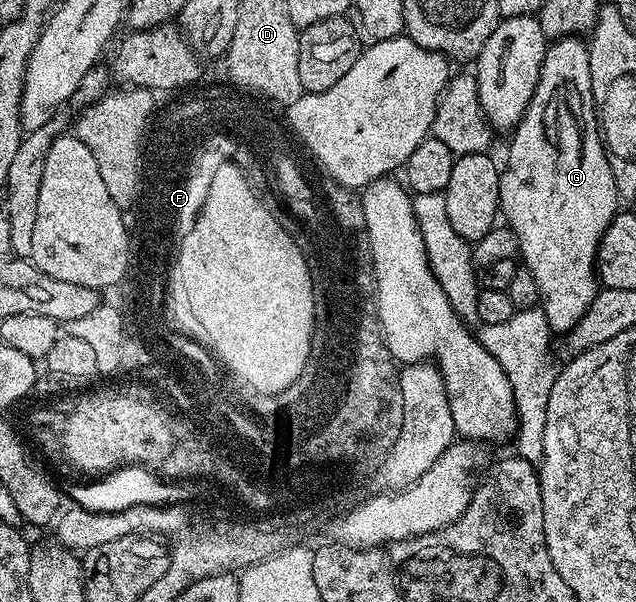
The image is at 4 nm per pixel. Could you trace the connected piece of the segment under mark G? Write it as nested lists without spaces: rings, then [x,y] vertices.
[[[565,36],[563,40],[549,43],[534,98],[530,98],[530,106],[511,136],[508,161],[502,164],[500,173],[499,215],[516,237],[519,259],[534,278],[534,286],[538,286],[538,307],[544,312],[551,331],[566,334],[579,322],[582,314],[586,314],[590,302],[594,302],[598,291],[596,255],[600,239],[618,211],[614,174],[610,170],[604,144],[600,141],[600,126],[596,123],[590,58],[583,39]]]

